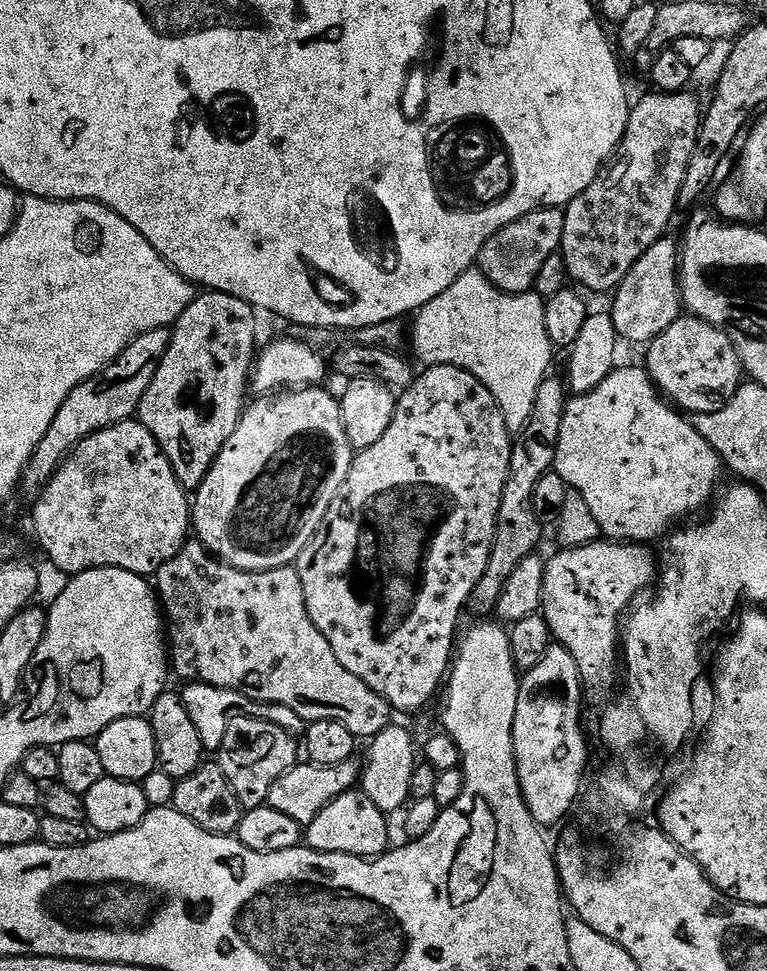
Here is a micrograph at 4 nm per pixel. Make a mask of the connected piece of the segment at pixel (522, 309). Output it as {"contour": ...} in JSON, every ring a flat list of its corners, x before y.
{"contour":[[469,270,415,313,412,344,425,365,453,364,477,376,494,394,508,431,519,434,530,422,538,386,552,364,554,345,544,325,545,303,535,291,503,292,483,271]]}

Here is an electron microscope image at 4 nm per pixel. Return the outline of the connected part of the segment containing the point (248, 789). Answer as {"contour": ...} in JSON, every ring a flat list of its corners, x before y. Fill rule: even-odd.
{"contour":[[239,716,237,720,228,723,226,738,218,749,220,755,218,768,230,782,236,797,245,809,261,807,272,793,272,787,278,782,278,778,282,778,290,769,297,767,296,744,297,737,268,720]]}

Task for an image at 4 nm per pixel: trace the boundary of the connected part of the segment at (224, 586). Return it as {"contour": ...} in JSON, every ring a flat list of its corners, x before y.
{"contour":[[199,542,185,543,183,550,174,554,174,558,166,561,157,572,154,573,154,587,158,593,158,599,162,605,163,615,166,617,166,639,170,645,170,668,184,679,184,682,199,682,211,684,213,688,230,688,234,692,243,692,249,697,255,698,261,704,281,704,290,706,298,715,306,721,314,720,340,720,358,738,373,738,383,728,393,723,394,709,388,701,383,700,377,692,366,682,362,682,334,654,328,639,321,634,318,626,310,618,304,601,302,582,298,578,295,567,272,568,269,572,244,572,240,568,234,568,231,564,225,564,223,560,212,555,203,544]]}

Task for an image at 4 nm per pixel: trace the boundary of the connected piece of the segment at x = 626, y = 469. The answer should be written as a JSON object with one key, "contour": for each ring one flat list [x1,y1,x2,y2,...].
{"contour":[[617,367,593,392,576,394,569,399,568,404,564,408,562,430,560,431,558,446,556,447,554,470,563,477,569,489,576,489,581,492,581,499,584,500,584,506,593,512,593,516,597,519,601,533,603,533,609,541,648,542,644,540,656,540,660,535,663,537,665,533,673,527,671,524,674,523,675,520,680,520,683,516,688,516,691,512,698,511,708,499,710,499,709,501,713,499,712,483,716,480,716,471,722,468,722,461,719,454,710,446,710,442,706,442,706,438,702,438,702,434,698,434,698,430,695,426,687,419,683,420,683,418,685,419,675,407,665,403,656,385,652,383,652,377,648,375,643,367]]}

